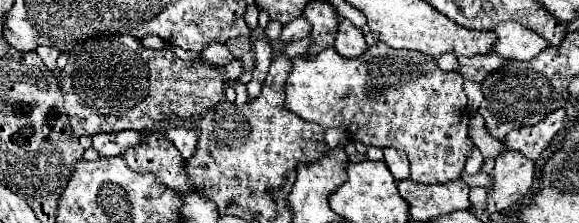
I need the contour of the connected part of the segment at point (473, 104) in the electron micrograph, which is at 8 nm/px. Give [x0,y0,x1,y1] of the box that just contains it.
[465,81,483,113]

